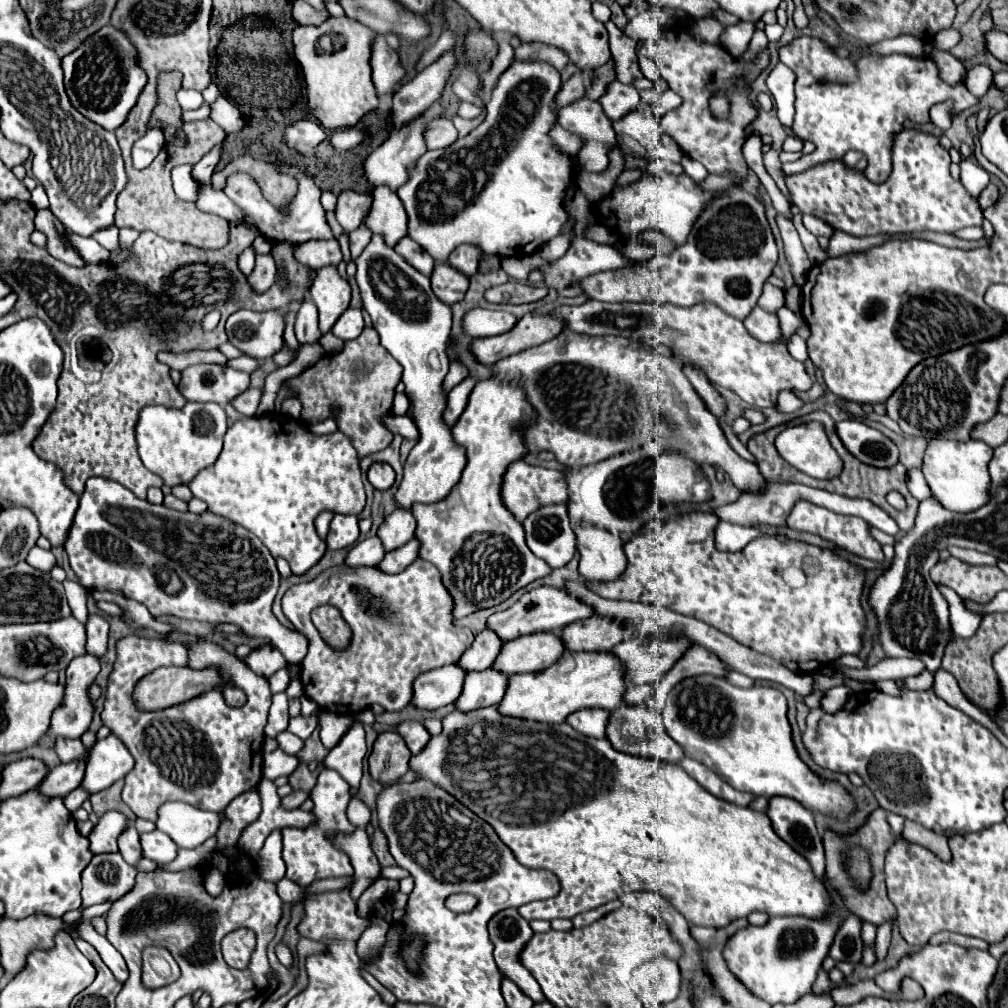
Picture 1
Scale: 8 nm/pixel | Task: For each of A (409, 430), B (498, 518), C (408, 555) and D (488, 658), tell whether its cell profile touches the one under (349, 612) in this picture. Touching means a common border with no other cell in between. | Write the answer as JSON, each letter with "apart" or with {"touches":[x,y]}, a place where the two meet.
{"A":"apart","B":{"touches":[443,585]},"C":{"touches":[398,571]},"D":{"touches":[466,649]}}

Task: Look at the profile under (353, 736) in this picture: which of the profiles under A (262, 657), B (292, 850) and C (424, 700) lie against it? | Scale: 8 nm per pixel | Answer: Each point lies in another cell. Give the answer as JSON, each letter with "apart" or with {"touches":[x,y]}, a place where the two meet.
{"A":"apart","B":{"touches":[340,774]},"C":"apart"}

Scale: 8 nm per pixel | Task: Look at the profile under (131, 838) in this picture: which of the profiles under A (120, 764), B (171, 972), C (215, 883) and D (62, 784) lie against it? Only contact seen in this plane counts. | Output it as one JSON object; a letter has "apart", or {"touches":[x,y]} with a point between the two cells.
{"A":"apart","B":"apart","C":"apart","D":"apart"}

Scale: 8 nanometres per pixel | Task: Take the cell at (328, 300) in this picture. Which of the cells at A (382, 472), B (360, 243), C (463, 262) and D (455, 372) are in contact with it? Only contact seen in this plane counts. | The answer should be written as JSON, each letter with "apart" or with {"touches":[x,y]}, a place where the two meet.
{"A":"apart","B":"apart","C":"apart","D":"apart"}

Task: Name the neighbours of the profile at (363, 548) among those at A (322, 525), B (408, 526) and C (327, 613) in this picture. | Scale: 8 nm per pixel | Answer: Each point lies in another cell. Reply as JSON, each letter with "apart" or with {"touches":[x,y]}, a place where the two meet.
{"A":"apart","B":{"touches":[381,542]},"C":"apart"}

